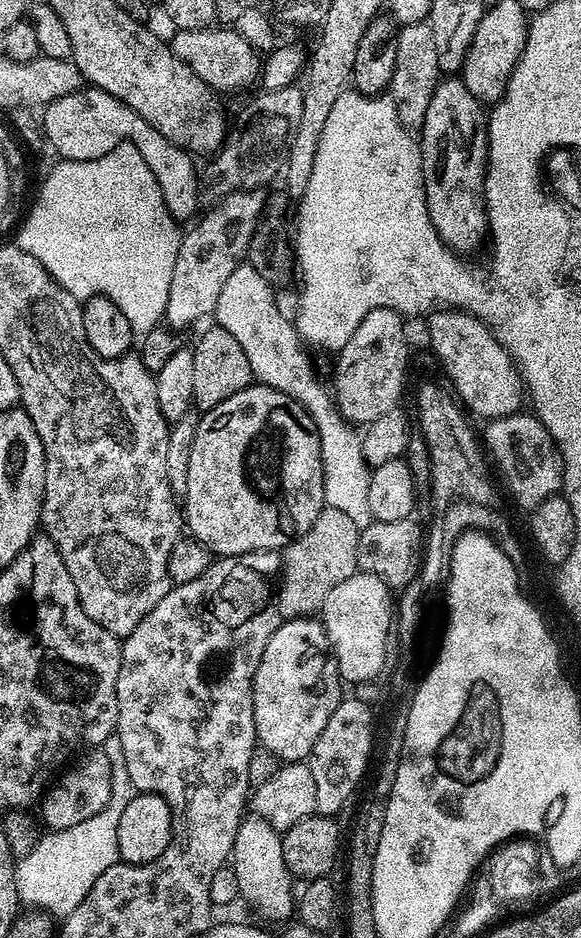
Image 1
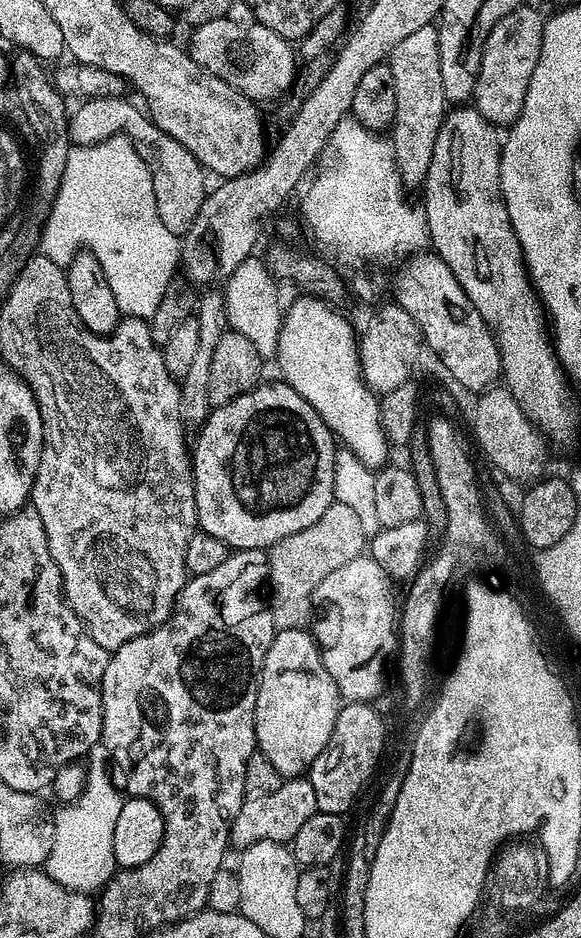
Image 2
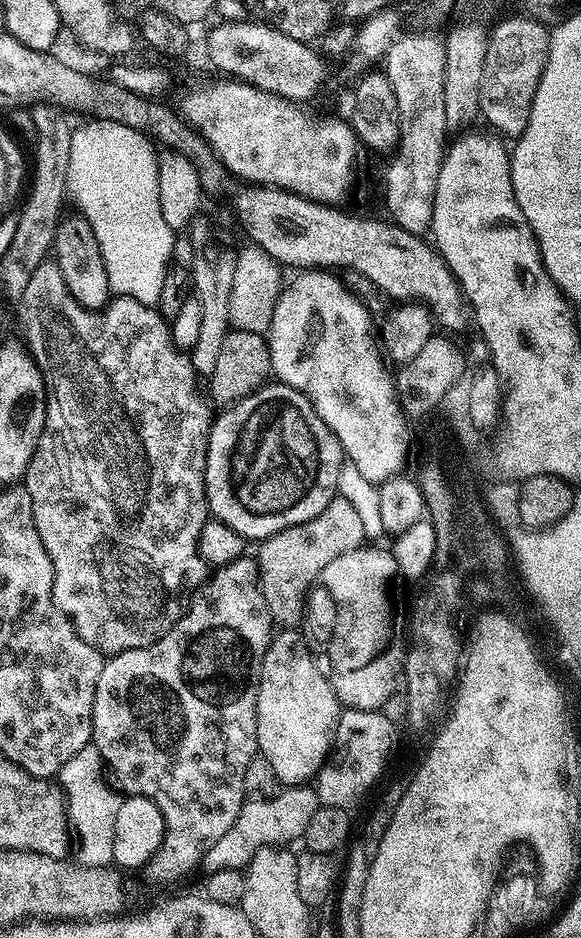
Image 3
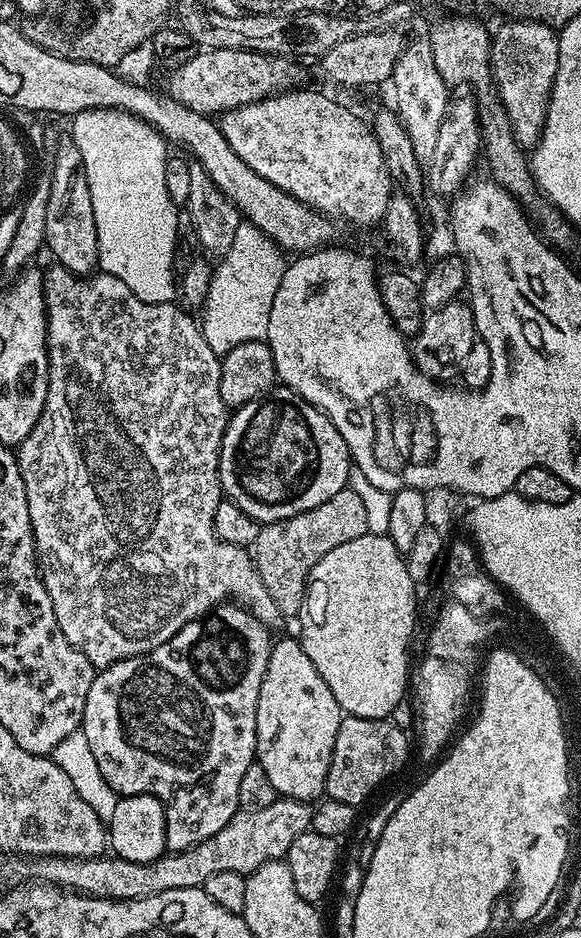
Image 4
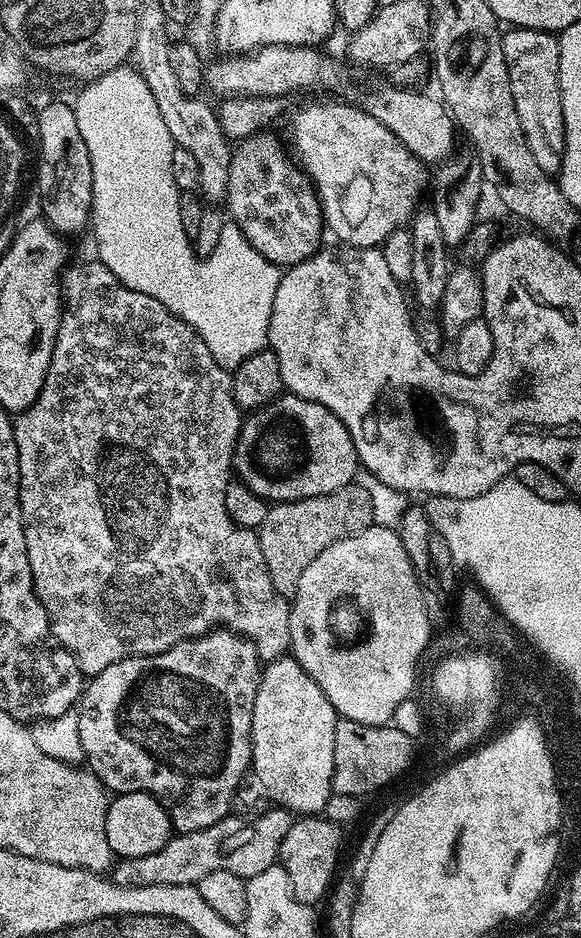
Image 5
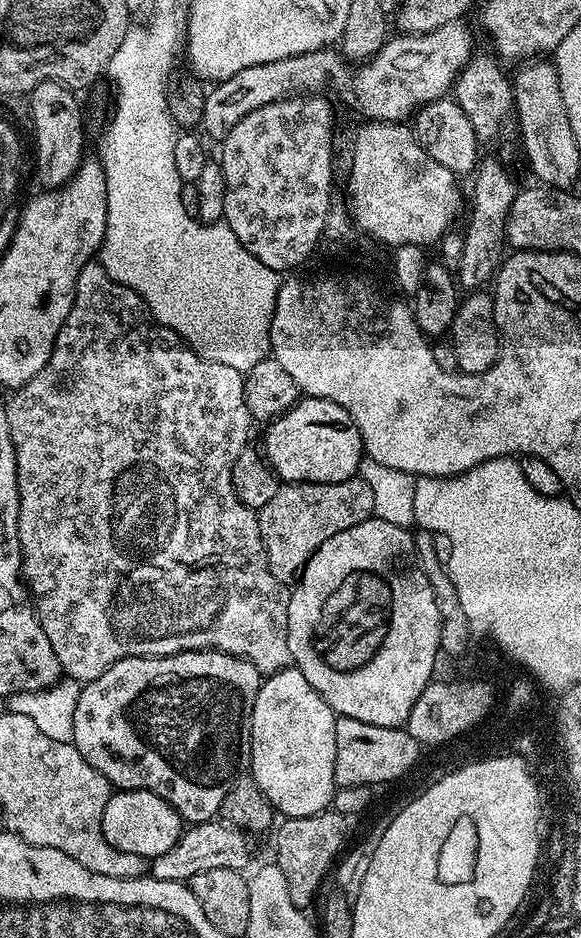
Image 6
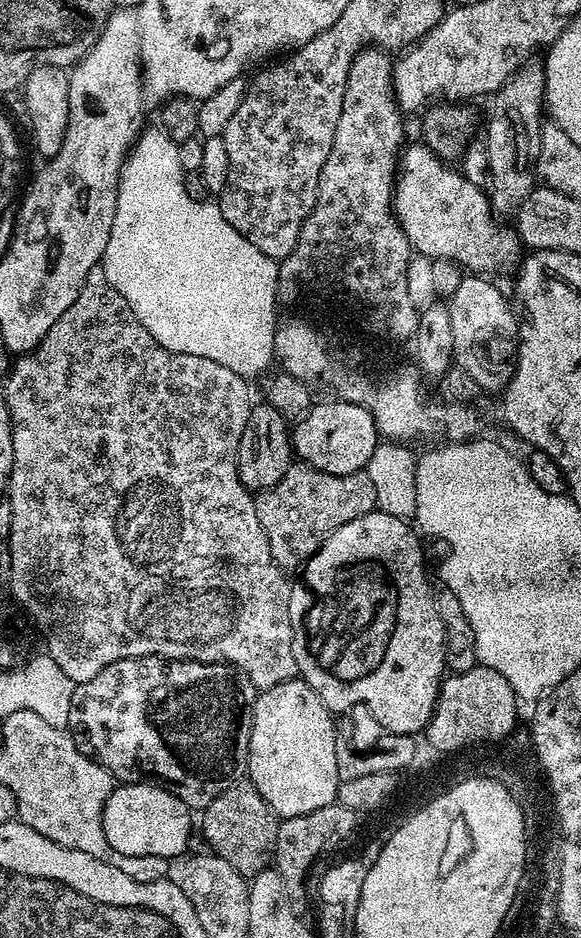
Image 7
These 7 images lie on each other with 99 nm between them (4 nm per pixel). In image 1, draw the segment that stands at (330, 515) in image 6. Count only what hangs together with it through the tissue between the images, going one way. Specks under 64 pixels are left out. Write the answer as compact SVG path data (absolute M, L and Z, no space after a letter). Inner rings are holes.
M326 506L318 514L318 518L314 518L314 526L310 526L310 530L306 530L306 534L297 536L291 544L283 549L276 607L280 609L280 615L284 620L298 620L319 613L328 591L334 586L338 586L338 582L346 582L346 578L355 574L358 570L356 558L358 556L359 537L360 528L354 526L354 521L347 514L342 514L342 510L334 510Z

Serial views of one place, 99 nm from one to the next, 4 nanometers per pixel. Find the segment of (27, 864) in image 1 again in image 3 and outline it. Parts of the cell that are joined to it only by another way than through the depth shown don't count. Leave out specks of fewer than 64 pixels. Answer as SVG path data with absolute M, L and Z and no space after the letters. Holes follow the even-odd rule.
M90 743L78 750L70 762L60 767L58 783L68 802L68 816L78 839L78 848L80 844L79 863L95 868L109 867L113 863L114 854L114 818L118 818L122 796L106 779L106 765L95 744Z

